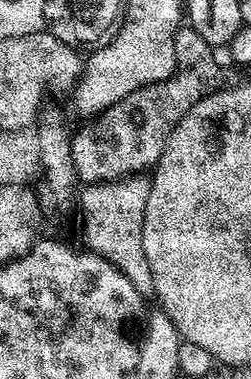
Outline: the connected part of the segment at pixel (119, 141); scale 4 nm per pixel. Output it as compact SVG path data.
M192 28L178 30L175 38L175 60L177 70L165 82L157 82L154 86L144 86L141 90L131 92L131 96L123 96L119 104L111 104L101 114L96 115L86 126L81 126L72 135L71 156L77 169L78 179L82 183L92 184L94 182L115 182L118 178L127 178L140 175L142 172L152 171L156 166L159 156L163 156L163 148L171 136L171 132L207 96L222 89L221 66L217 63L214 47L199 36Z

